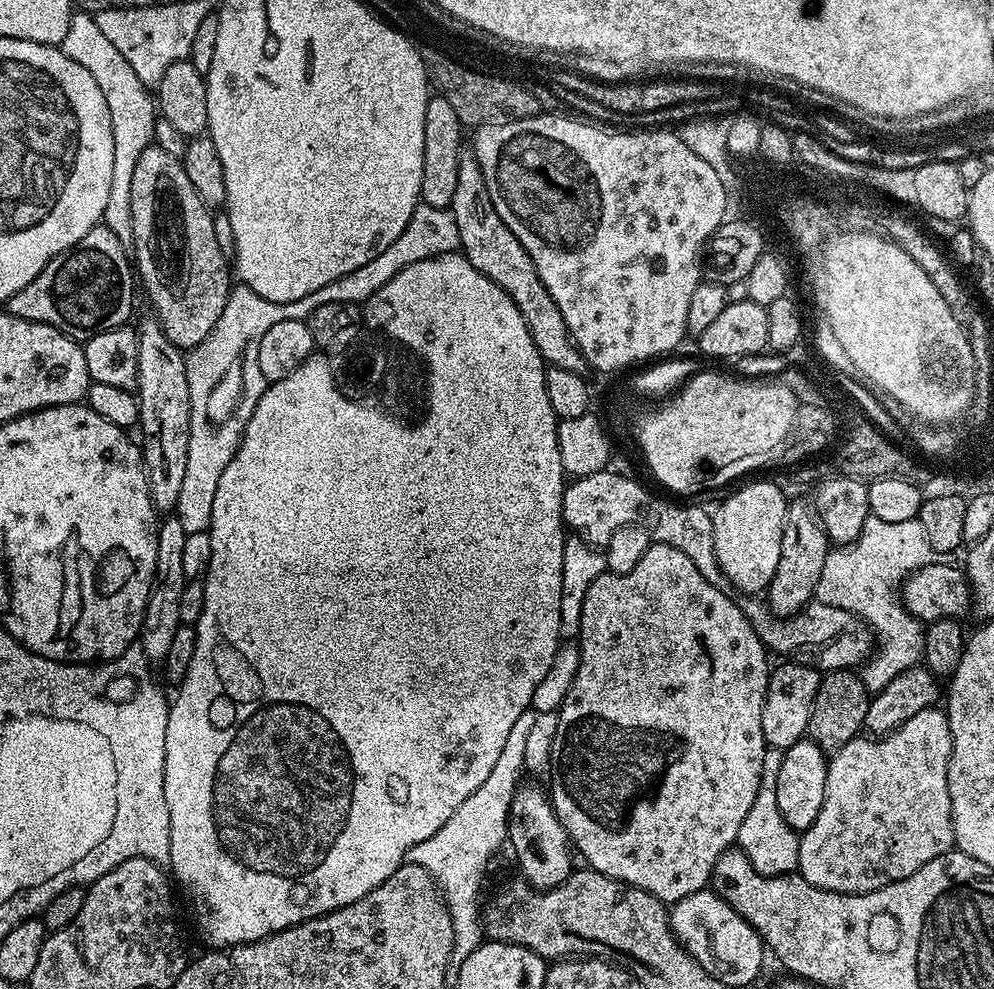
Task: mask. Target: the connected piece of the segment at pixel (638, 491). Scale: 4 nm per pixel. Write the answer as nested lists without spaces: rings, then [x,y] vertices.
[[[612,471],[575,477],[565,487],[562,498],[565,525],[592,547],[603,550],[608,547],[610,538],[614,538],[614,530],[637,524],[639,528],[646,529],[649,541],[682,550],[682,554],[686,554],[686,558],[698,566],[698,574],[702,574],[710,586],[727,589],[728,579],[722,574],[714,554],[712,512],[696,504],[671,504],[668,500],[659,500],[651,496],[638,481]]]

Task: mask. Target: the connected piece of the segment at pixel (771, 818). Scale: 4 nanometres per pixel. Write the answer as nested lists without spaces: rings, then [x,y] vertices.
[[[765,747],[762,758],[762,782],[758,790],[758,798],[754,798],[754,806],[750,806],[750,814],[746,814],[742,826],[736,835],[736,844],[741,852],[750,858],[754,870],[763,876],[777,876],[799,869],[798,850],[800,836],[782,818],[782,810],[778,810],[778,769],[782,766],[783,751],[778,748]]]

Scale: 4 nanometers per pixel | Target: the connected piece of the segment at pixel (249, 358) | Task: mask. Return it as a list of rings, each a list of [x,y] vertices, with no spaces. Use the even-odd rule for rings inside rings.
[[[423,202],[417,204],[410,222],[406,222],[406,230],[378,254],[378,258],[370,258],[366,266],[358,266],[358,270],[350,270],[342,278],[330,282],[330,286],[322,286],[314,294],[306,294],[306,298],[298,298],[294,302],[270,302],[270,298],[262,298],[254,294],[245,284],[237,283],[231,289],[226,298],[226,306],[222,310],[222,315],[218,317],[218,322],[214,322],[214,330],[200,343],[197,348],[191,349],[184,357],[184,365],[188,371],[188,385],[190,386],[190,450],[186,454],[186,475],[182,481],[182,490],[178,493],[175,515],[181,520],[182,526],[187,534],[198,534],[207,532],[210,526],[210,514],[214,514],[214,493],[218,490],[218,478],[222,478],[222,470],[230,466],[230,458],[240,449],[240,443],[244,437],[246,426],[254,414],[254,406],[258,406],[258,398],[262,398],[266,387],[266,381],[262,374],[262,366],[258,366],[258,346],[262,342],[262,337],[270,326],[275,326],[278,322],[287,320],[307,321],[318,306],[326,302],[346,302],[354,304],[363,302],[372,297],[398,270],[410,266],[414,262],[422,262],[431,256],[441,256],[447,252],[454,252],[459,249],[460,239],[458,238],[458,222],[454,222],[451,211],[447,208],[430,206]]]

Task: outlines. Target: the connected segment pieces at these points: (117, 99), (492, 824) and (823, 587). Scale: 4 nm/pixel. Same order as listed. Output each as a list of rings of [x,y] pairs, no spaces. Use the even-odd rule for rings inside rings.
[[[73,11],[70,18],[70,30],[66,30],[66,38],[62,50],[74,62],[86,66],[102,86],[102,95],[106,97],[106,106],[110,110],[110,130],[114,134],[114,174],[110,178],[110,198],[106,202],[104,223],[107,228],[114,230],[118,242],[126,250],[134,246],[134,222],[130,214],[130,182],[134,179],[134,166],[138,166],[138,158],[142,158],[142,150],[153,143],[153,132],[158,117],[158,104],[150,93],[149,85],[134,74],[130,62],[122,58],[122,54],[102,34],[95,15],[91,12]]]
[[[529,710],[522,714],[522,718],[518,718],[514,722],[510,735],[506,737],[506,747],[502,749],[502,755],[499,756],[494,770],[490,770],[490,778],[486,778],[486,782],[482,782],[482,786],[478,786],[478,790],[474,790],[474,794],[470,794],[470,798],[466,798],[466,802],[462,802],[462,806],[458,806],[458,810],[454,810],[454,814],[450,814],[450,818],[447,820],[446,826],[442,826],[442,830],[430,834],[430,838],[426,838],[426,842],[418,842],[418,846],[410,846],[408,851],[407,863],[422,866],[422,870],[426,870],[426,874],[430,874],[430,878],[440,889],[449,909],[456,913],[452,918],[454,946],[450,954],[450,965],[456,970],[460,969],[462,962],[466,962],[466,958],[470,958],[470,954],[474,954],[474,950],[478,950],[478,946],[485,943],[486,940],[482,923],[480,883],[484,880],[484,871],[487,870],[492,855],[500,847],[505,847],[508,839],[510,802],[522,783],[520,775],[524,772],[524,759],[528,756],[528,739],[531,738],[532,731],[536,728],[536,720],[538,720],[537,713]],[[463,908],[468,908],[468,916],[459,916],[459,912]]]
[[[869,515],[854,543],[829,551],[826,566],[822,566],[822,578],[818,578],[815,599],[854,613],[872,629],[878,643],[862,668],[869,693],[881,692],[886,682],[894,682],[898,674],[921,663],[925,629],[904,607],[900,591],[913,572],[937,560],[938,553],[930,546],[919,518],[910,522],[882,522],[882,518]]]

